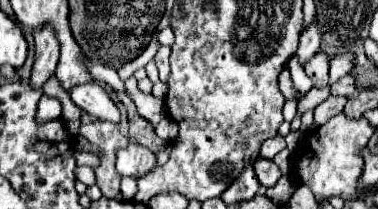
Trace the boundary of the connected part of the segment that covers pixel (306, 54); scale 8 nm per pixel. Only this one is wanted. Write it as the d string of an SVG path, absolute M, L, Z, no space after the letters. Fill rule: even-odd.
M312 23L310 29L300 35L300 45L298 45L298 51L296 51L298 63L304 67L304 63L308 63L308 59L312 55L316 55L318 47L320 47L320 31L318 31L316 23Z

